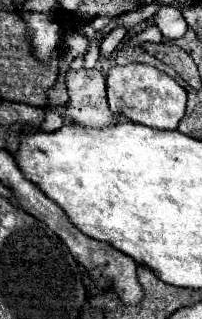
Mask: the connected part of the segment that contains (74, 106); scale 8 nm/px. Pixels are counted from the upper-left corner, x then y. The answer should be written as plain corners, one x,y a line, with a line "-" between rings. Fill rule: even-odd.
66,69
64,77
70,97
68,105
64,107
64,117
68,121
84,127
106,127
116,125
116,121
120,121
120,117
108,109
106,79
100,71

